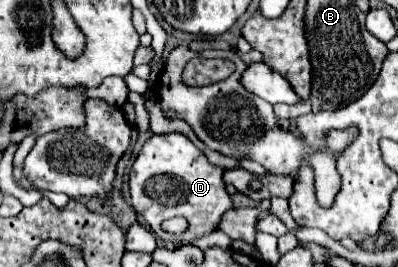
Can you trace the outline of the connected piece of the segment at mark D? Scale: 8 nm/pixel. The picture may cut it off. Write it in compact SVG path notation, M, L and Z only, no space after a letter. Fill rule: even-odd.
M153 134L149 140L145 140L139 156L133 162L129 176L131 204L161 240L191 246L197 238L217 230L223 214L233 208L233 200L225 190L223 172L225 168L211 164L185 134ZM157 180L163 180L163 184L157 184ZM173 216L187 218L189 230L183 236L173 236L161 230L161 222Z

